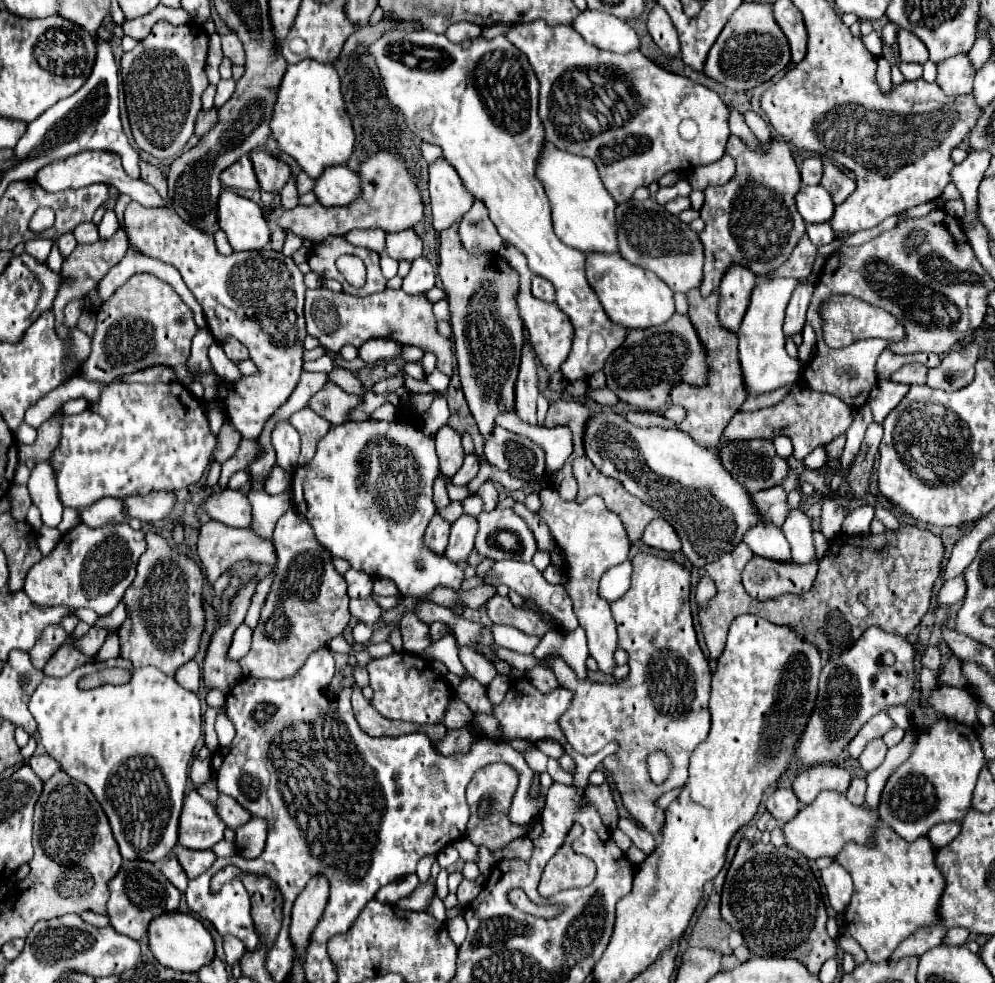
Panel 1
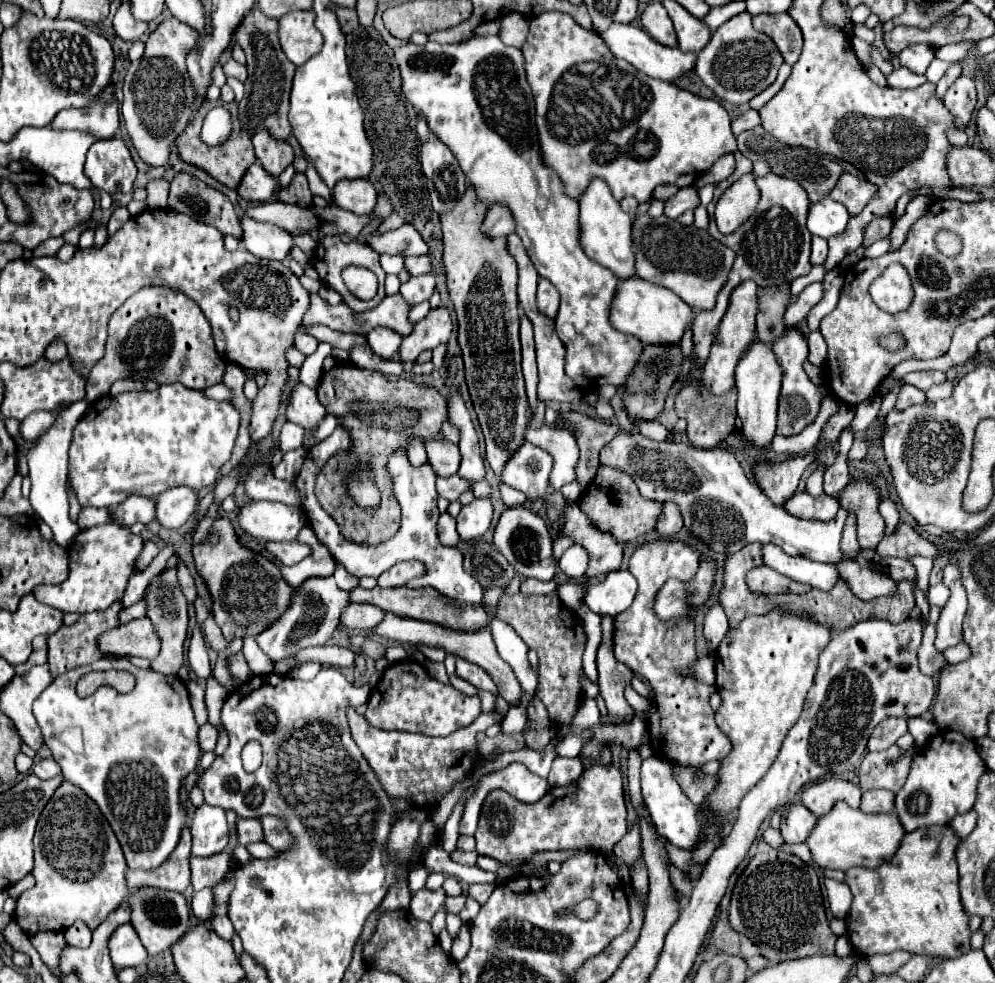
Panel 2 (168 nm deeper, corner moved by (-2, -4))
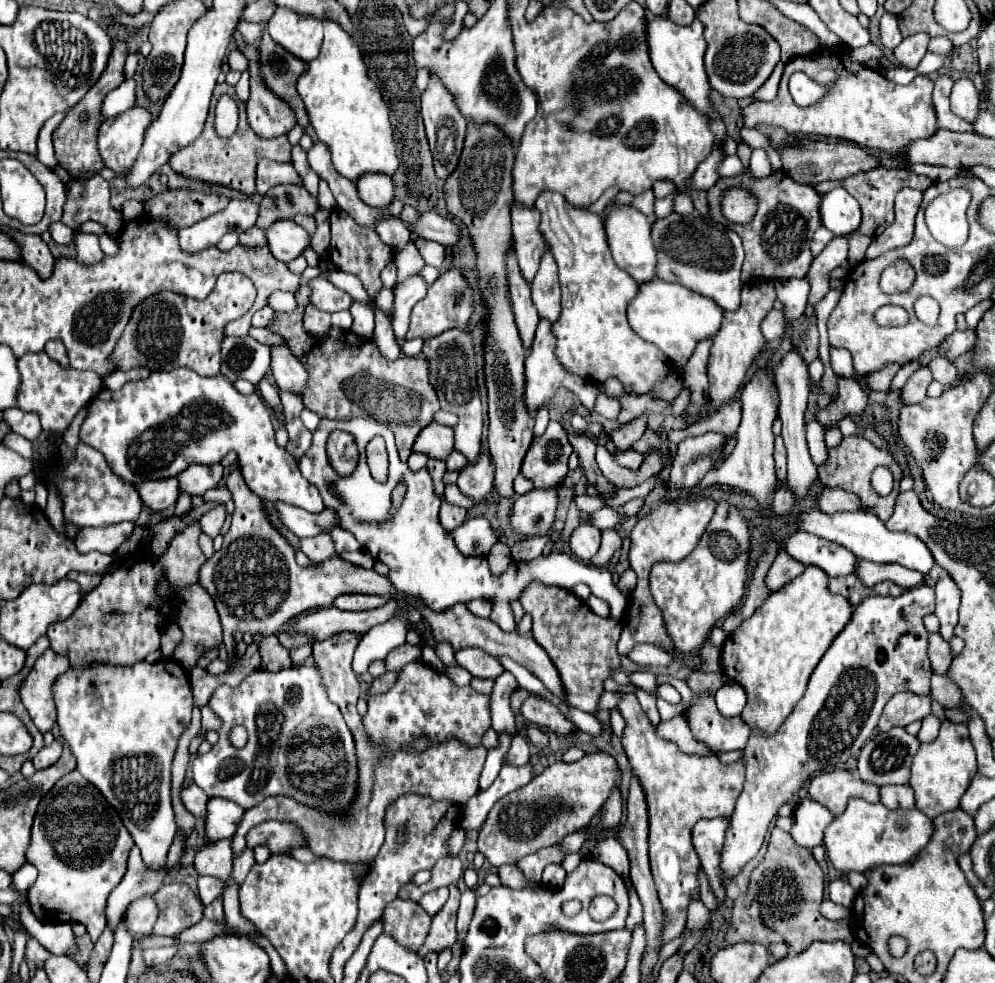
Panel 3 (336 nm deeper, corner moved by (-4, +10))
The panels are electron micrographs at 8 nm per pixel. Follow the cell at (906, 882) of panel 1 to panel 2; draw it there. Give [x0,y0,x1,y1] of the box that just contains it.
[846,826,970,958]

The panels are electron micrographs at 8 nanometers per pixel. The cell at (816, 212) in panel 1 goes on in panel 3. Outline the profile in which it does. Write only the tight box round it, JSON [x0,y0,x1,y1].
[820,188,860,236]

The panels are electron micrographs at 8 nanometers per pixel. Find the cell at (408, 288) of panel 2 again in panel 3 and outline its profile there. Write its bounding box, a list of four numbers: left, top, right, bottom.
[394,274,428,338]

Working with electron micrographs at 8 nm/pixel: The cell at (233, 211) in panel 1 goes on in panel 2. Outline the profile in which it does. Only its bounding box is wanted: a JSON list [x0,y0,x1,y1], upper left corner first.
[242,218,292,262]

